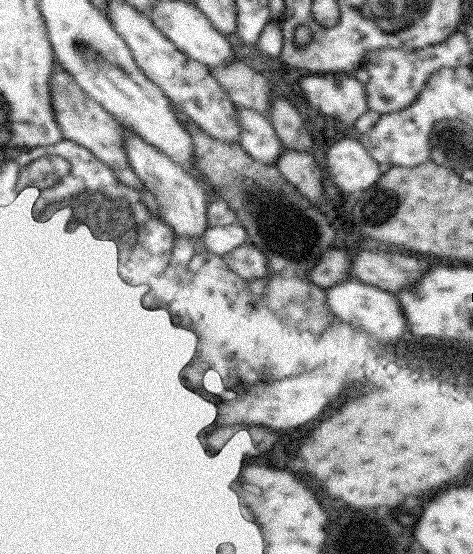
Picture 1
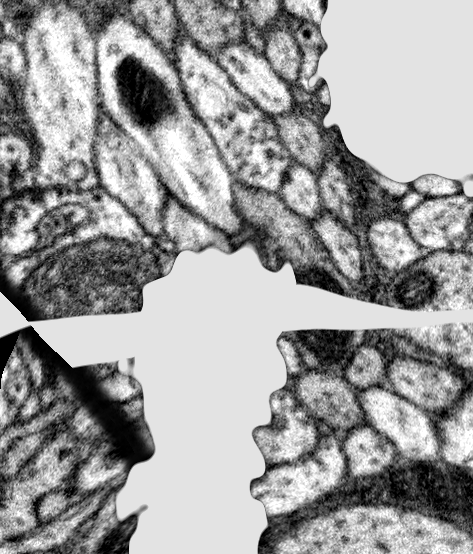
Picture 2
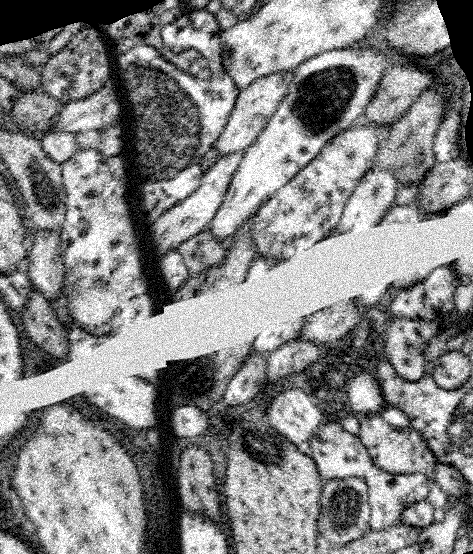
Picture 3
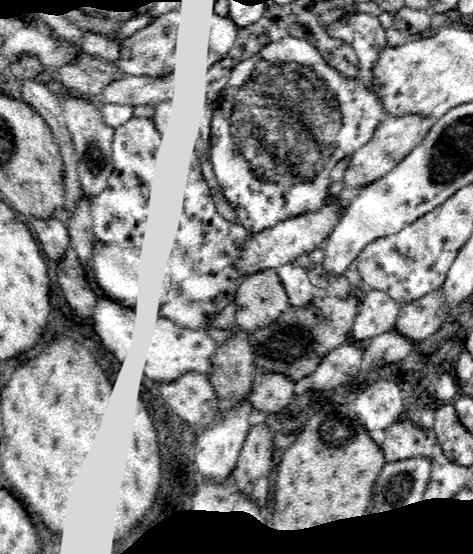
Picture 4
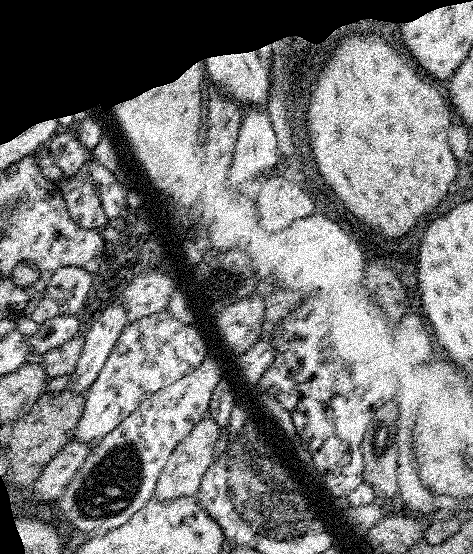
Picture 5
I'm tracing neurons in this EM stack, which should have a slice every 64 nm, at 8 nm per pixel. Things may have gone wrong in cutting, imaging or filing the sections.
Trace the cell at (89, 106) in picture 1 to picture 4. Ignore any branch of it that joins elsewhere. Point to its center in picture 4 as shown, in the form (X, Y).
(396, 137)

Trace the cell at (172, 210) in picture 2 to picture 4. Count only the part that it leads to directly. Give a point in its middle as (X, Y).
(272, 247)

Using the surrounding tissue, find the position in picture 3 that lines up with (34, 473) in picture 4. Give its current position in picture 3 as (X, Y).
(76, 553)

